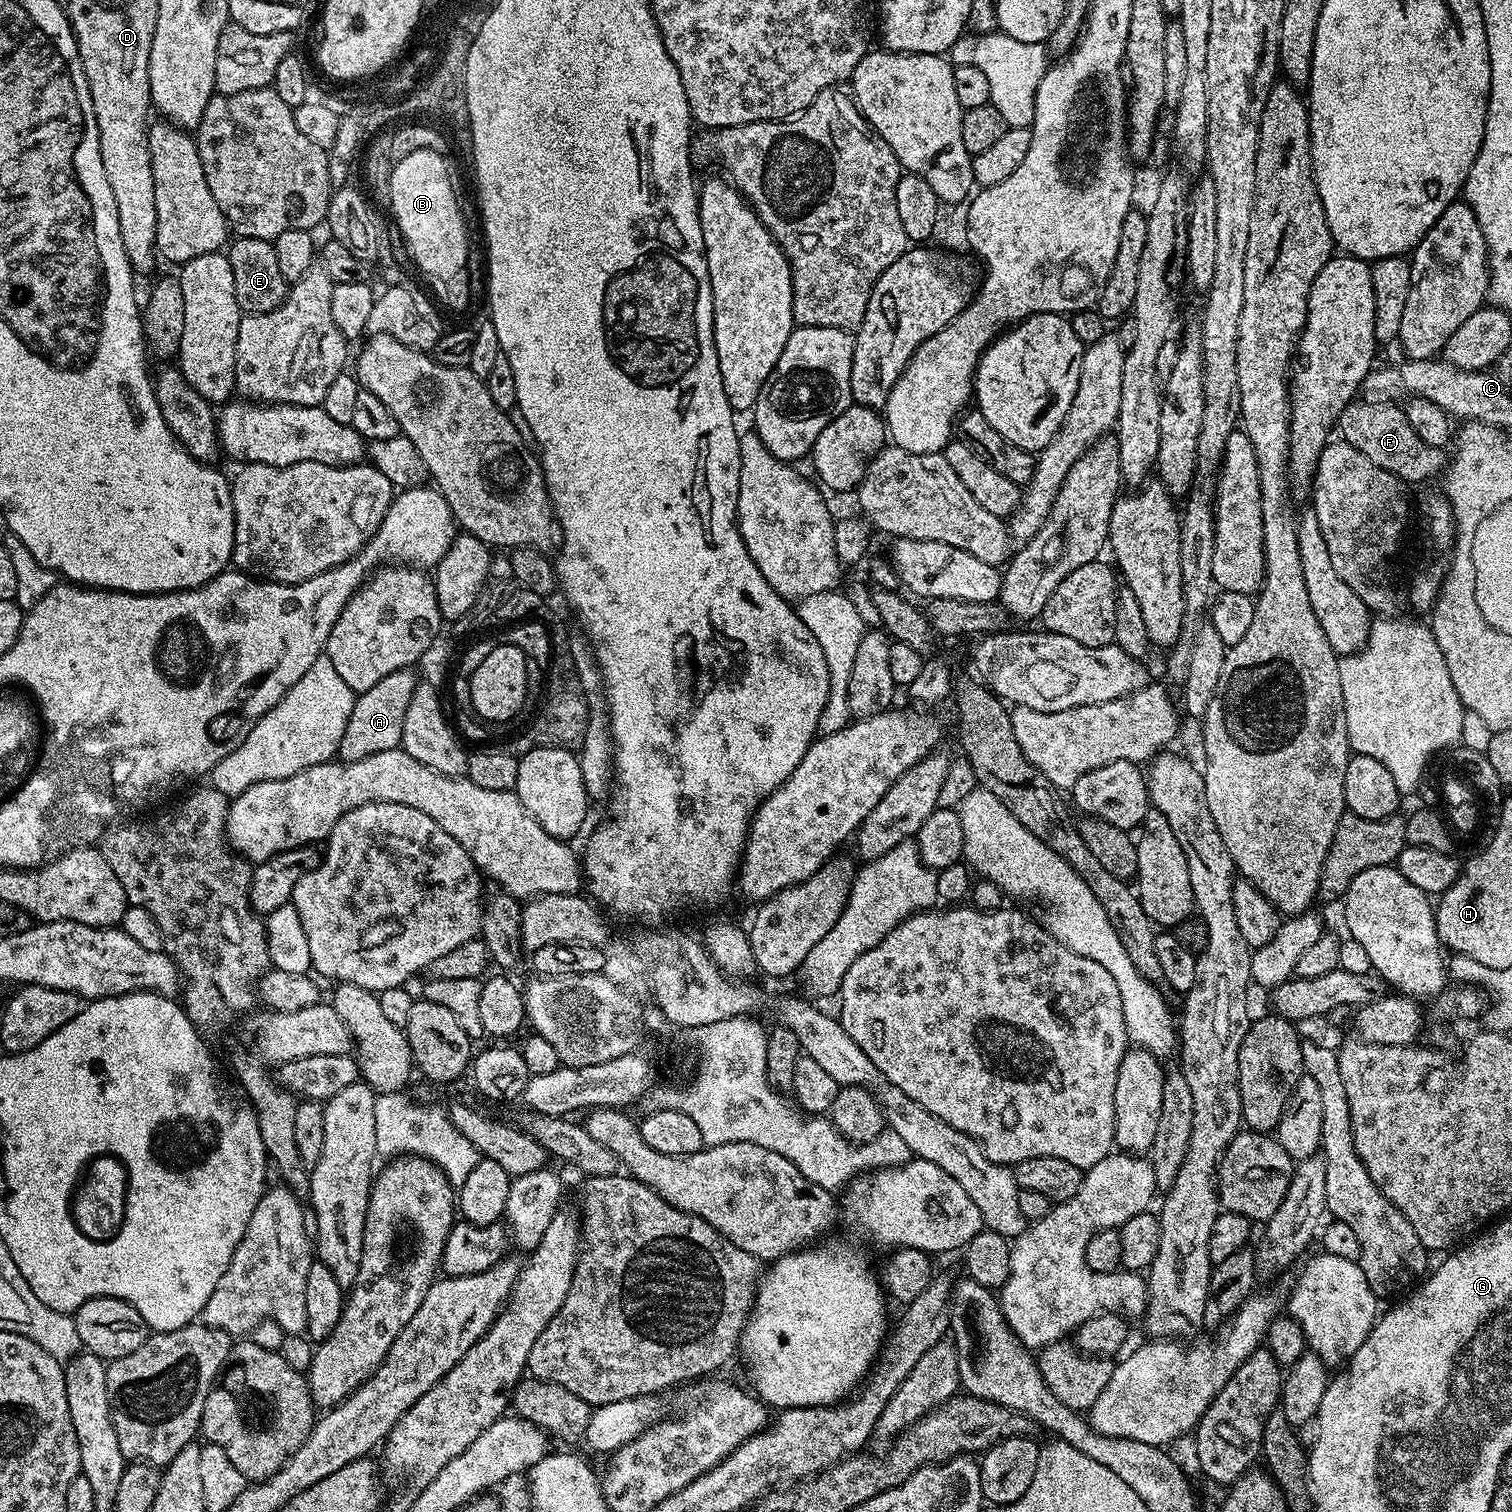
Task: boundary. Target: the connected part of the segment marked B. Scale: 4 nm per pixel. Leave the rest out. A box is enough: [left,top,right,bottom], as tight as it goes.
[386,148,472,308]

